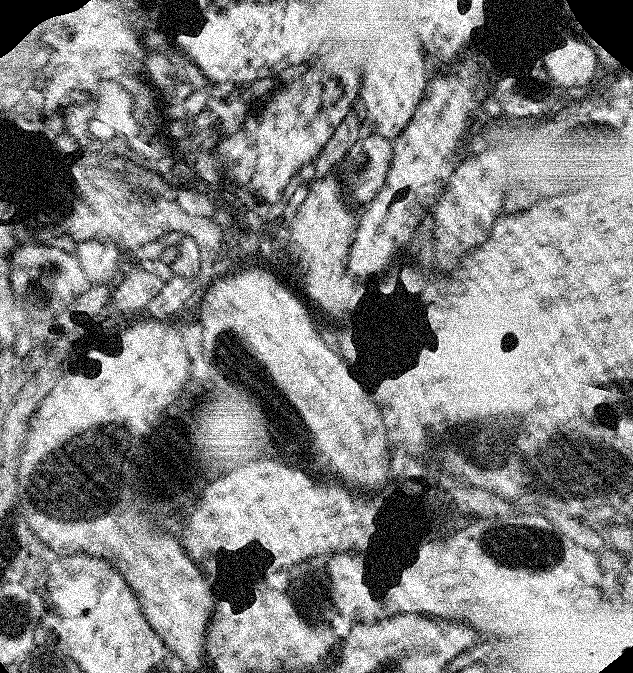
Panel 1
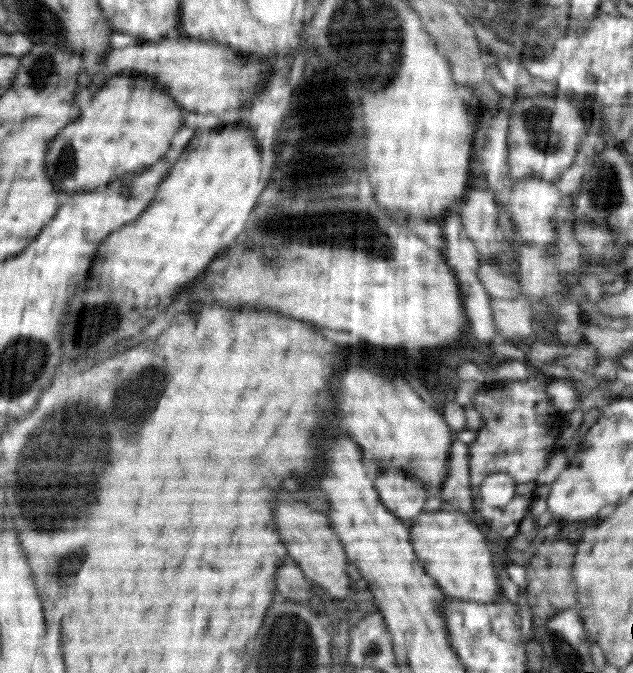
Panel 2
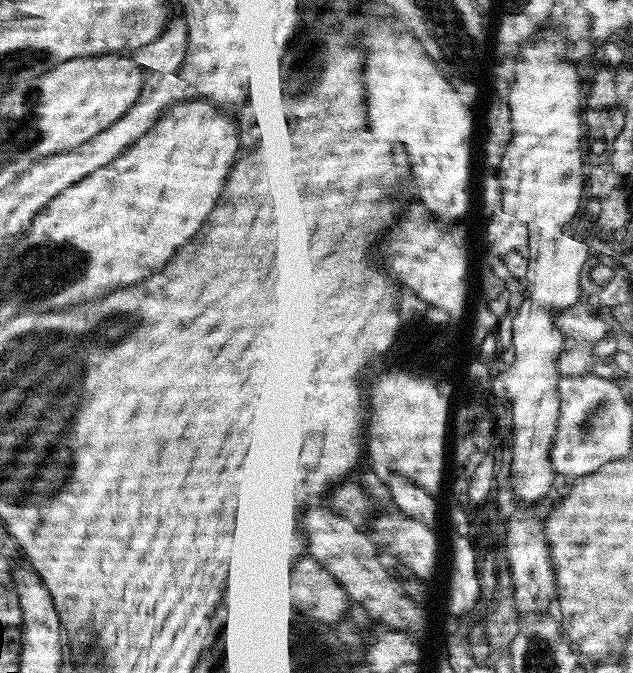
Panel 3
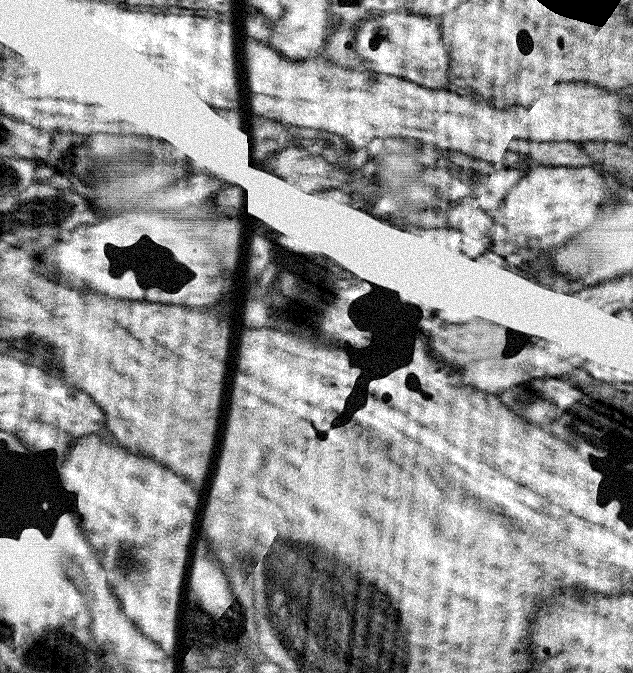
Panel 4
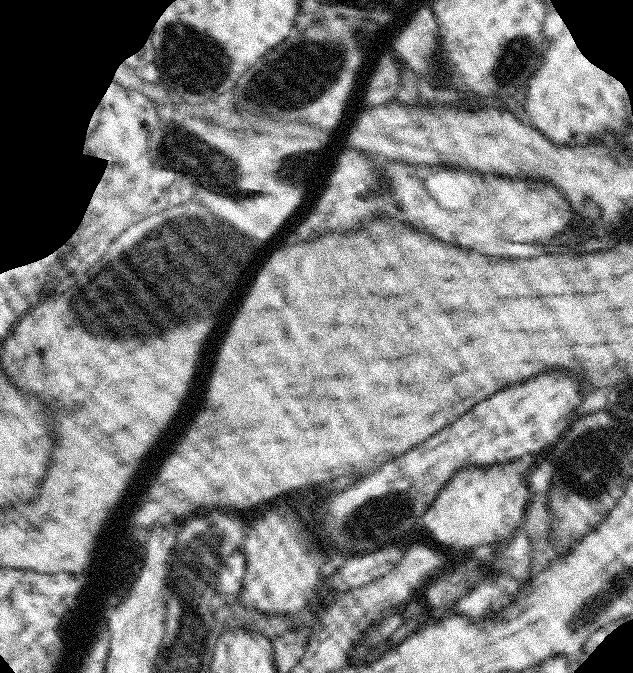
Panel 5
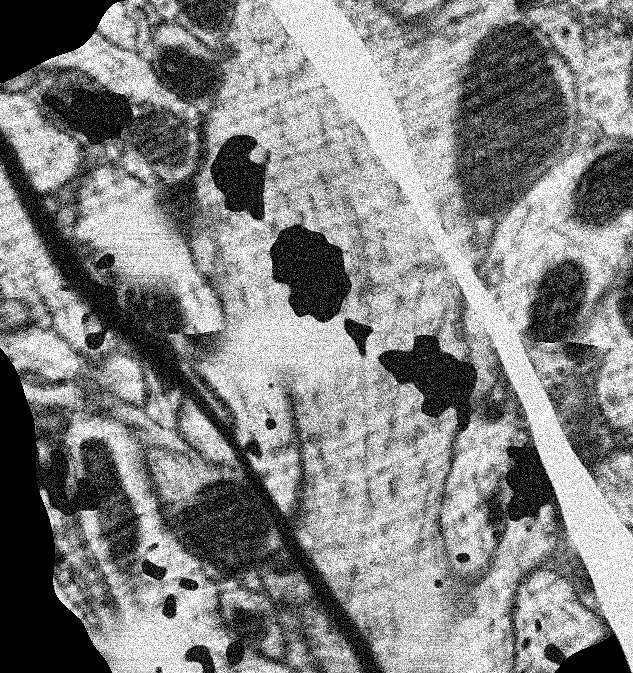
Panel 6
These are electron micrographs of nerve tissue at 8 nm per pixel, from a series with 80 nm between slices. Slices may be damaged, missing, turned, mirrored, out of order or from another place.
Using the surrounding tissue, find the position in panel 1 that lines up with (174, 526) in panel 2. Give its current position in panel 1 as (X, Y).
(548, 317)

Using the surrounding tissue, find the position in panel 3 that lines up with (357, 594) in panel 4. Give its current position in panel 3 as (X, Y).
(59, 448)

